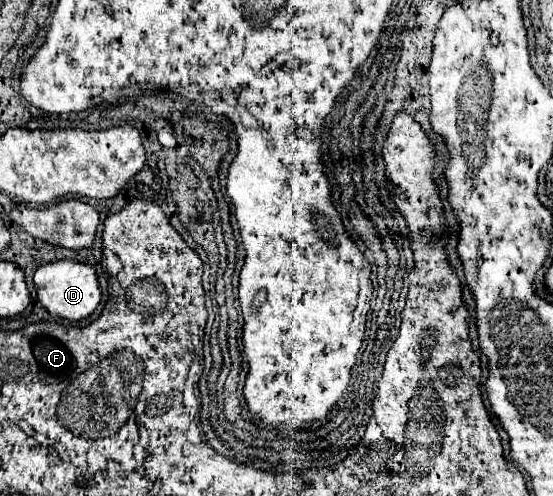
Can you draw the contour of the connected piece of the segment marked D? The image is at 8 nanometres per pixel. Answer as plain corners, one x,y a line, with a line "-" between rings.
55,260
35,270
33,282
37,288
37,300
49,310
49,314
61,316
71,322
87,318
101,302
101,288
99,288
97,272
89,264
81,264
73,260

